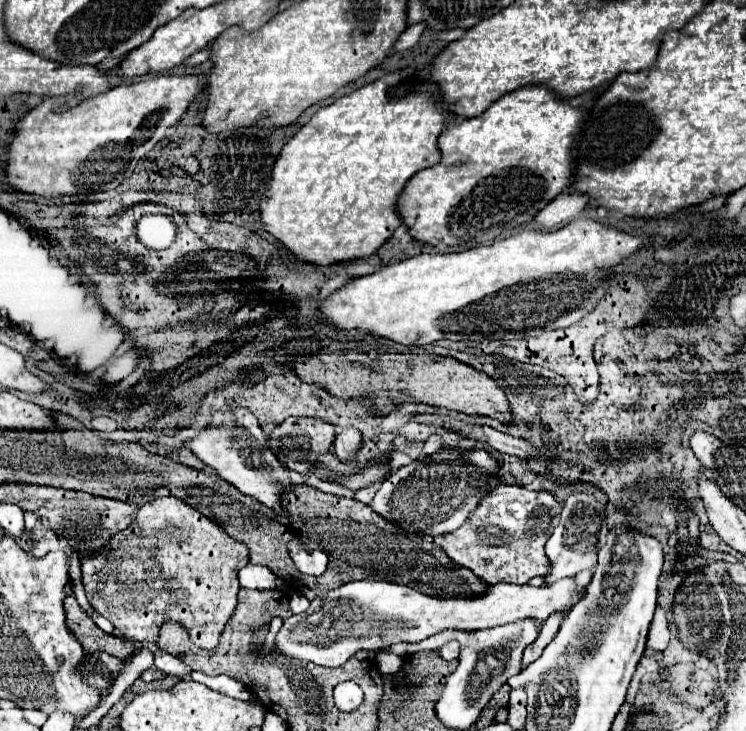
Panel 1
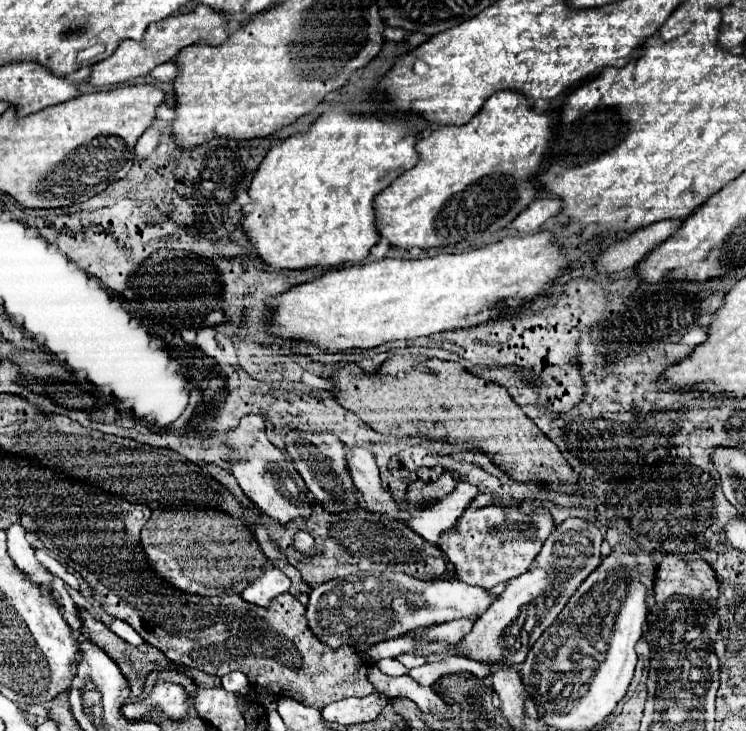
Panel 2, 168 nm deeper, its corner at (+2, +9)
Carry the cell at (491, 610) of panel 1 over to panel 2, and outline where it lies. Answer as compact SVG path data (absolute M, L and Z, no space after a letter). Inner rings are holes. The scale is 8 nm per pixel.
M358 572L336 578L312 590L306 606L306 620L312 632L330 648L344 644L376 644L398 638L410 630L430 624L444 624L456 618L484 614L494 602L488 590L464 582L424 582L402 572Z

